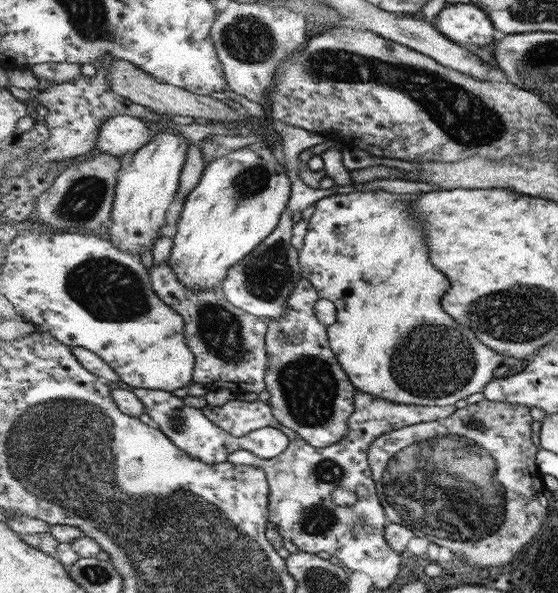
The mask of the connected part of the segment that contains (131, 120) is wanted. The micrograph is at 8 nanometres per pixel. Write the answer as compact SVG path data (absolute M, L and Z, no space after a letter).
M115 116L101 128L99 151L123 158L150 144L153 133L147 122L133 116Z

